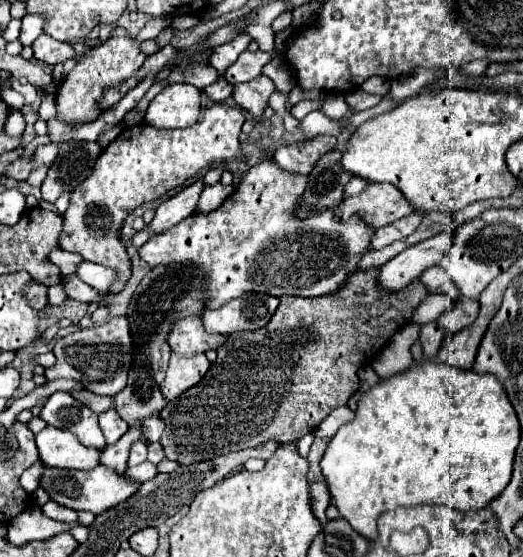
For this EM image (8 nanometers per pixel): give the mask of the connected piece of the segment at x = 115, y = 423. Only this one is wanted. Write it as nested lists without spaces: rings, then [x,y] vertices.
[[[114,406],[100,414],[100,428],[102,428],[108,444],[118,442],[128,432],[128,424],[120,418],[120,414],[116,412]]]

